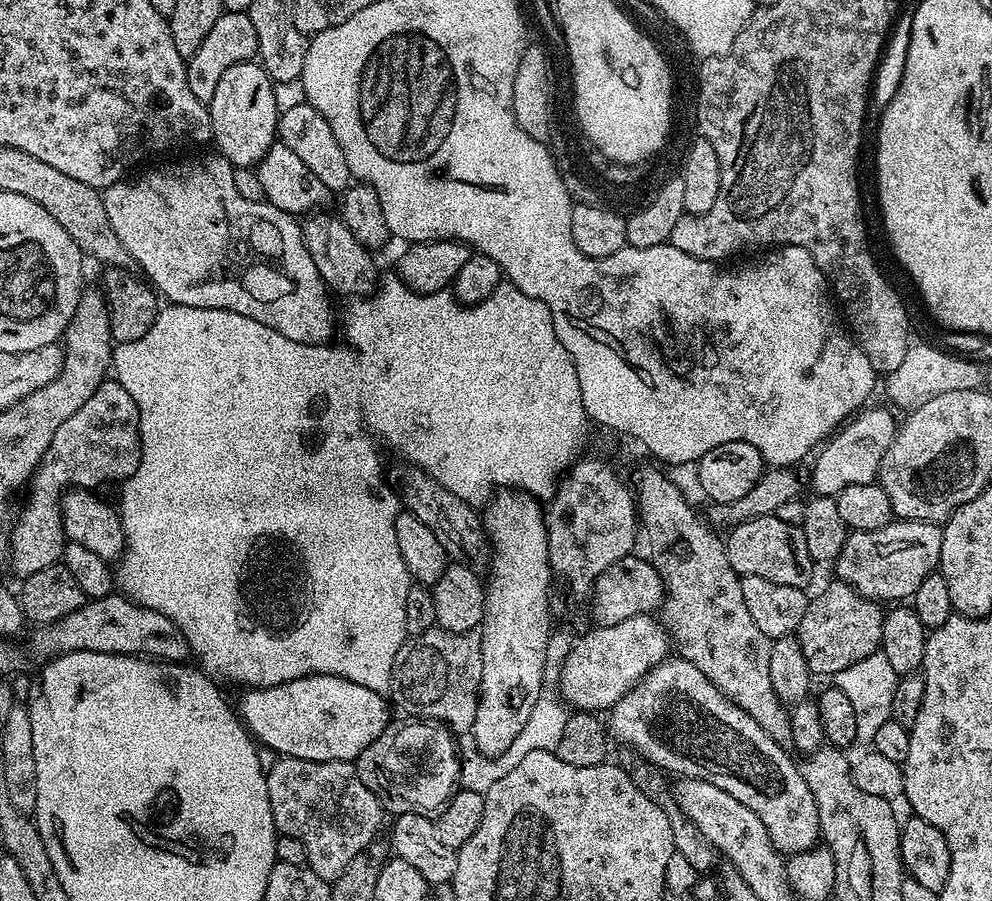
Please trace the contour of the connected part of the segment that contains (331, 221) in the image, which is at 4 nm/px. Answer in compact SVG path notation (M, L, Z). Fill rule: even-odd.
M320 210L303 221L306 250L310 250L310 258L314 258L318 274L333 293L341 292L347 298L370 296L378 287L378 276L376 280L376 264L368 257L371 256L369 249L364 248L350 230L346 230L346 222L339 215L332 213L331 216L330 213Z

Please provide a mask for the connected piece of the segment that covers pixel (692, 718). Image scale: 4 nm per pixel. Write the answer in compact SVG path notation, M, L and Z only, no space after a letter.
M666 658L658 666L651 668L638 683L624 695L607 713L606 731L613 741L625 744L637 752L637 757L663 770L673 772L673 777L689 780L714 782L718 790L738 798L742 806L750 806L754 814L766 826L770 842L781 854L805 852L817 847L821 839L820 823L816 817L814 794L800 779L797 761L792 761L784 751L785 745L779 744L746 710L726 699L717 688L698 670L698 666L683 658Z

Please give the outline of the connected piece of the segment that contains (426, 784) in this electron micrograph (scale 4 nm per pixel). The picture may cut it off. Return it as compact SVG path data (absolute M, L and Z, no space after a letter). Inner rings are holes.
M396 718L362 750L356 761L356 772L366 790L378 798L385 813L422 814L432 818L457 791L460 778L460 757L457 737L447 724L423 718Z

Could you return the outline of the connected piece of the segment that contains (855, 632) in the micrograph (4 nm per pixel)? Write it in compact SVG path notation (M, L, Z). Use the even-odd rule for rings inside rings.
M833 579L831 583L809 599L806 614L802 614L802 622L794 633L813 677L832 678L868 655L876 654L882 638L885 609L877 601L868 600L855 592L850 584L838 579Z

